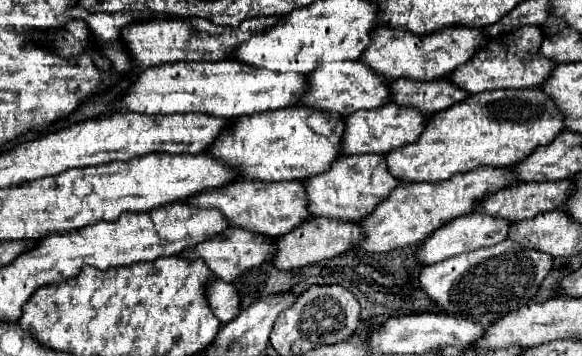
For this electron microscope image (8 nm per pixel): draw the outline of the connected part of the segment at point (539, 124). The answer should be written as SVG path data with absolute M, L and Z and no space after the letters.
M506 89L468 95L464 101L430 115L418 141L392 149L386 167L398 181L442 181L484 165L510 167L564 129L562 115L542 89Z

